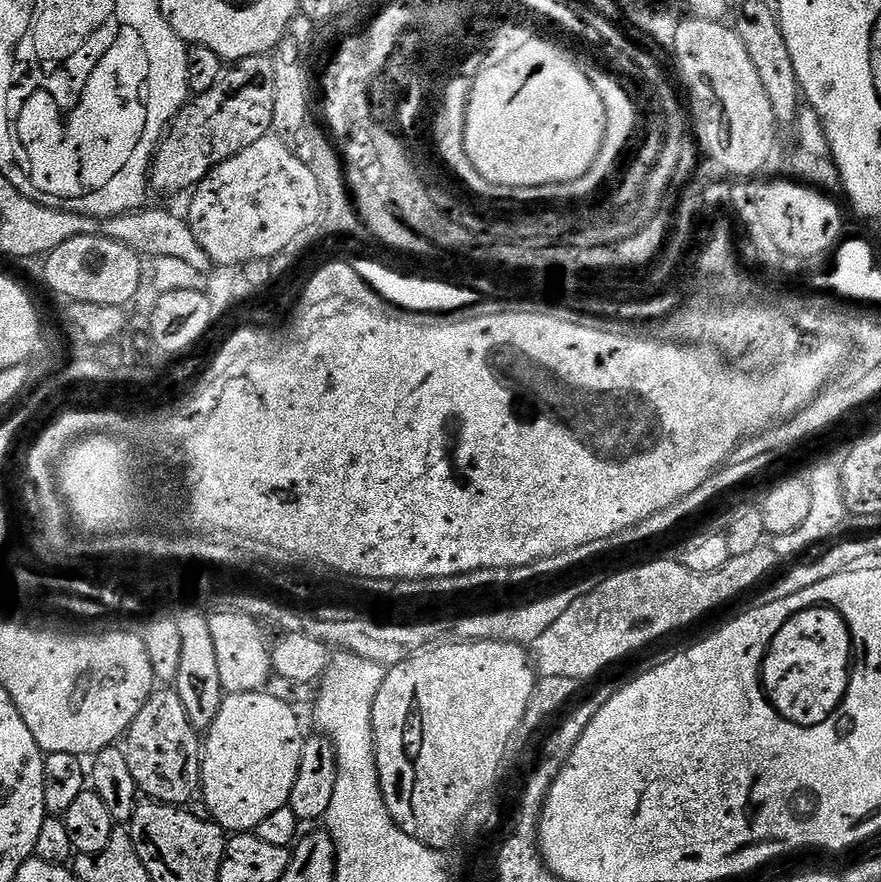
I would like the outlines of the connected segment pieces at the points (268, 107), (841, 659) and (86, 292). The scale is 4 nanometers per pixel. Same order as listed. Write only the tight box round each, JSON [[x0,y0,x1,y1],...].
[[151,55,277,196],[756,606,860,732],[44,236,141,305]]

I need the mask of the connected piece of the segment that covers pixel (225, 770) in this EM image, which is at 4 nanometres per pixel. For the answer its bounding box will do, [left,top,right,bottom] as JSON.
[202,690,306,834]

